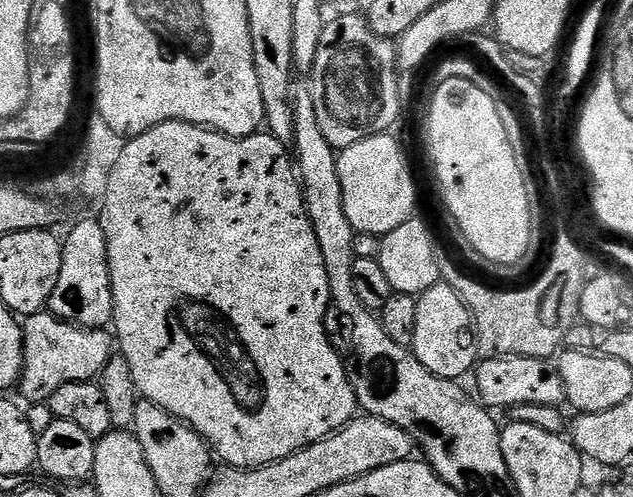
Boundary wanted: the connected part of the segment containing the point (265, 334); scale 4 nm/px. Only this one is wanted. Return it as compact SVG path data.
M164 122L157 126L156 133L177 135L159 139L157 147L146 154L132 148L125 150L124 157L118 160L110 174L103 197L105 207L99 215L107 240L107 260L111 272L111 326L117 329L115 342L120 357L131 364L131 376L135 376L138 395L187 423L220 461L222 458L229 466L241 466L237 468L245 472L269 466L304 446L336 434L353 421L359 410L350 371L347 366L345 371L341 363L342 355L336 345L333 347L329 343L329 334L325 331L325 317L331 314L331 288L327 268L323 264L323 252L319 252L319 240L305 207L305 191L301 189L298 167L291 157L290 147L268 132L258 132L250 138L229 138L216 130L206 130L204 126Z

